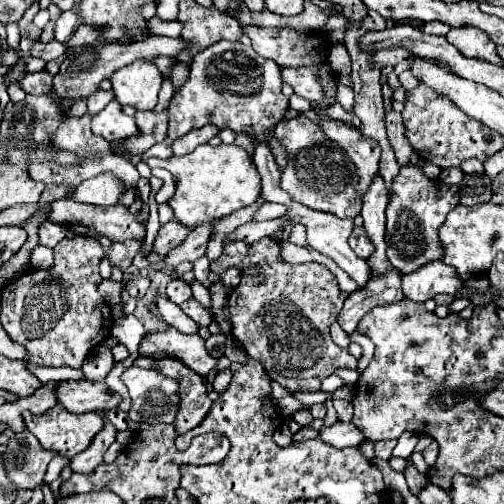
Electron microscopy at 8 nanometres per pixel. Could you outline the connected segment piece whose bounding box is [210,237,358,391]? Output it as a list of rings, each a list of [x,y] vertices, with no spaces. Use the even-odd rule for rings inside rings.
[[[264,237],[256,243],[246,243],[242,239],[230,241],[224,245],[222,255],[210,263],[210,271],[222,275],[230,267],[240,269],[242,279],[234,293],[230,293],[228,309],[232,321],[232,335],[244,347],[250,359],[256,359],[264,365],[266,373],[278,381],[288,391],[320,391],[320,383],[324,377],[332,375],[338,367],[356,369],[358,359],[350,355],[346,349],[340,349],[330,337],[330,325],[336,321],[346,293],[340,291],[336,277],[320,263],[304,263],[290,265],[280,257],[282,245],[270,237]]]

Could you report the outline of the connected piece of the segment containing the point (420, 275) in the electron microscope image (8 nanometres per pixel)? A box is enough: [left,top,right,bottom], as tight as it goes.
[402,261,462,303]

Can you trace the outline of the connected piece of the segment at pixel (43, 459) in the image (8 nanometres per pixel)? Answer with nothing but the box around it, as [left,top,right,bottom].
[2,431,54,489]

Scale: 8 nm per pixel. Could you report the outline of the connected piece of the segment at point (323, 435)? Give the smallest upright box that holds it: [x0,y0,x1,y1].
[320,421,364,447]

